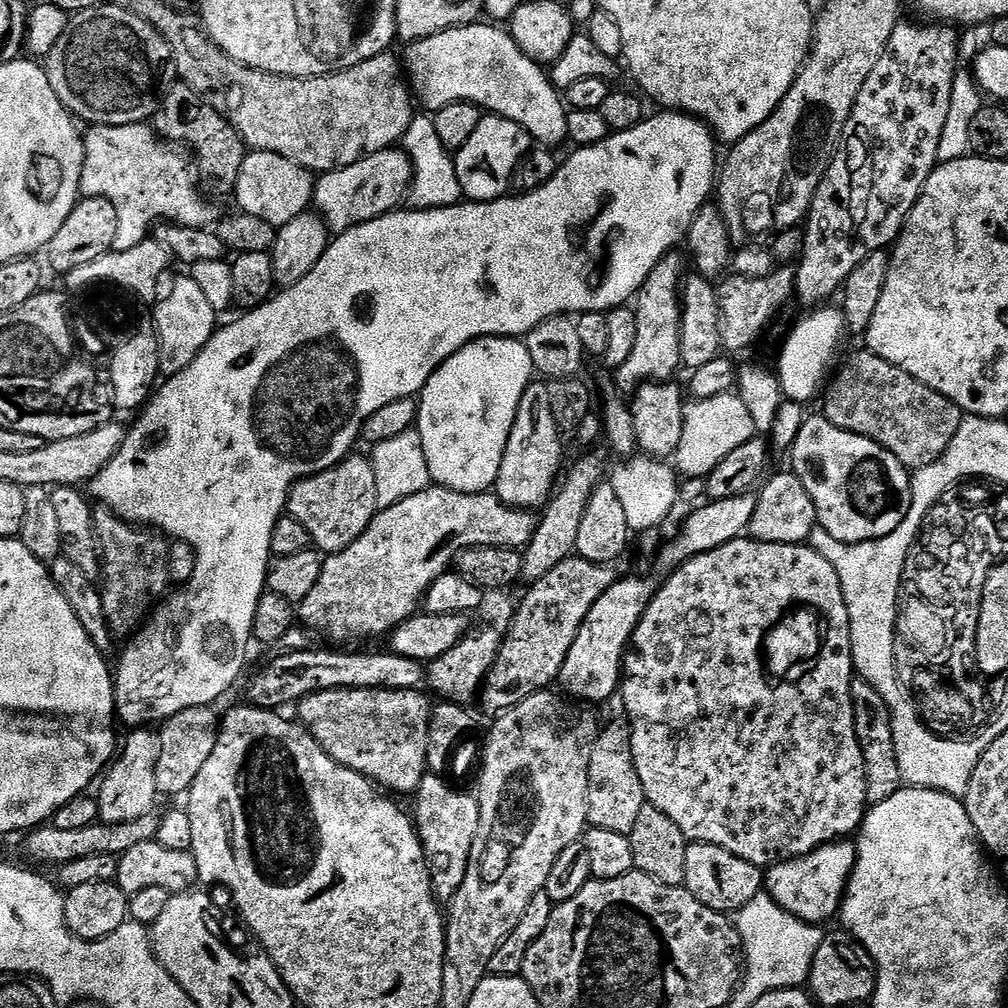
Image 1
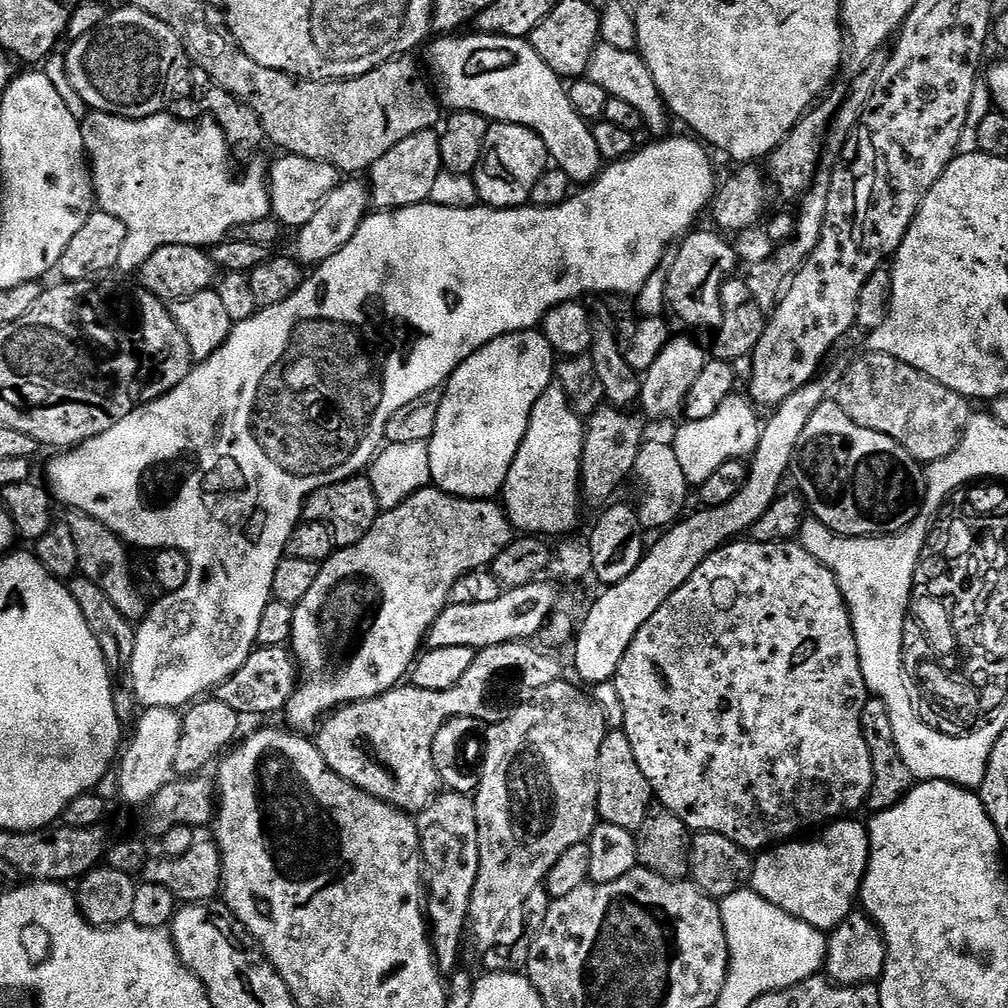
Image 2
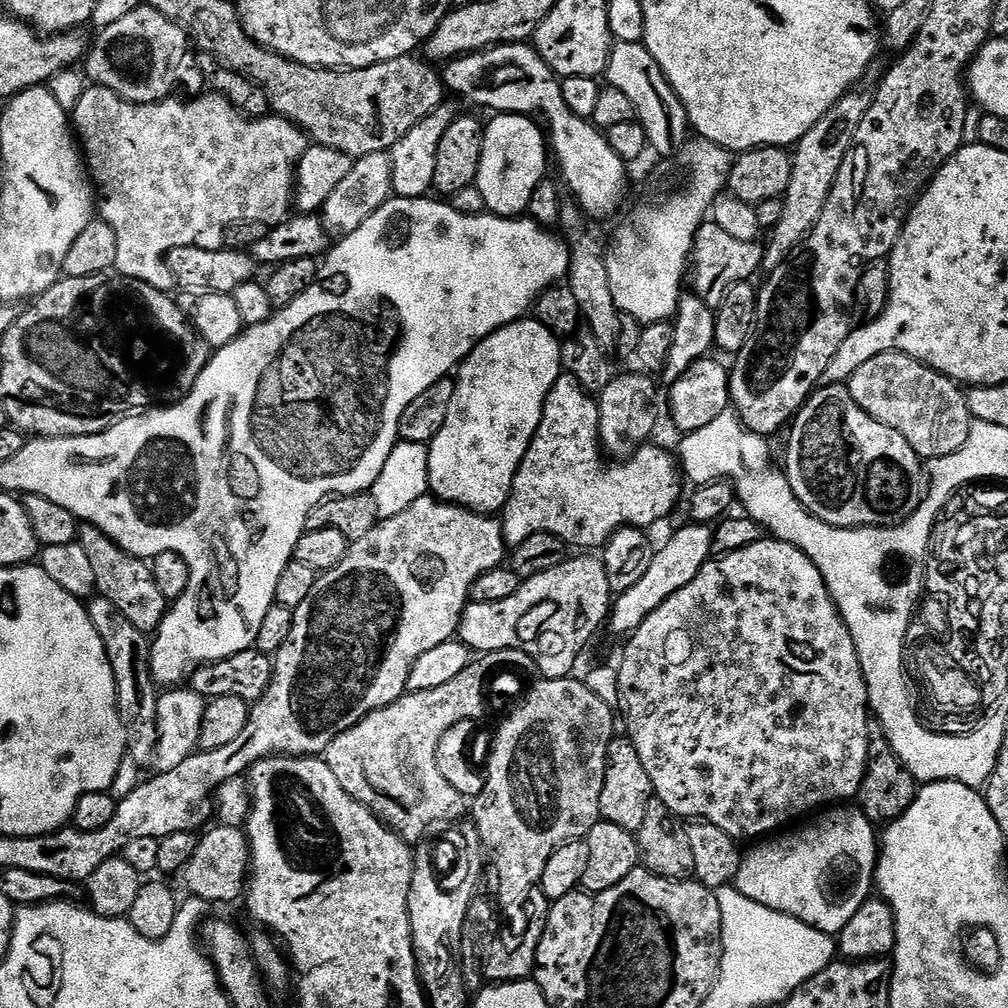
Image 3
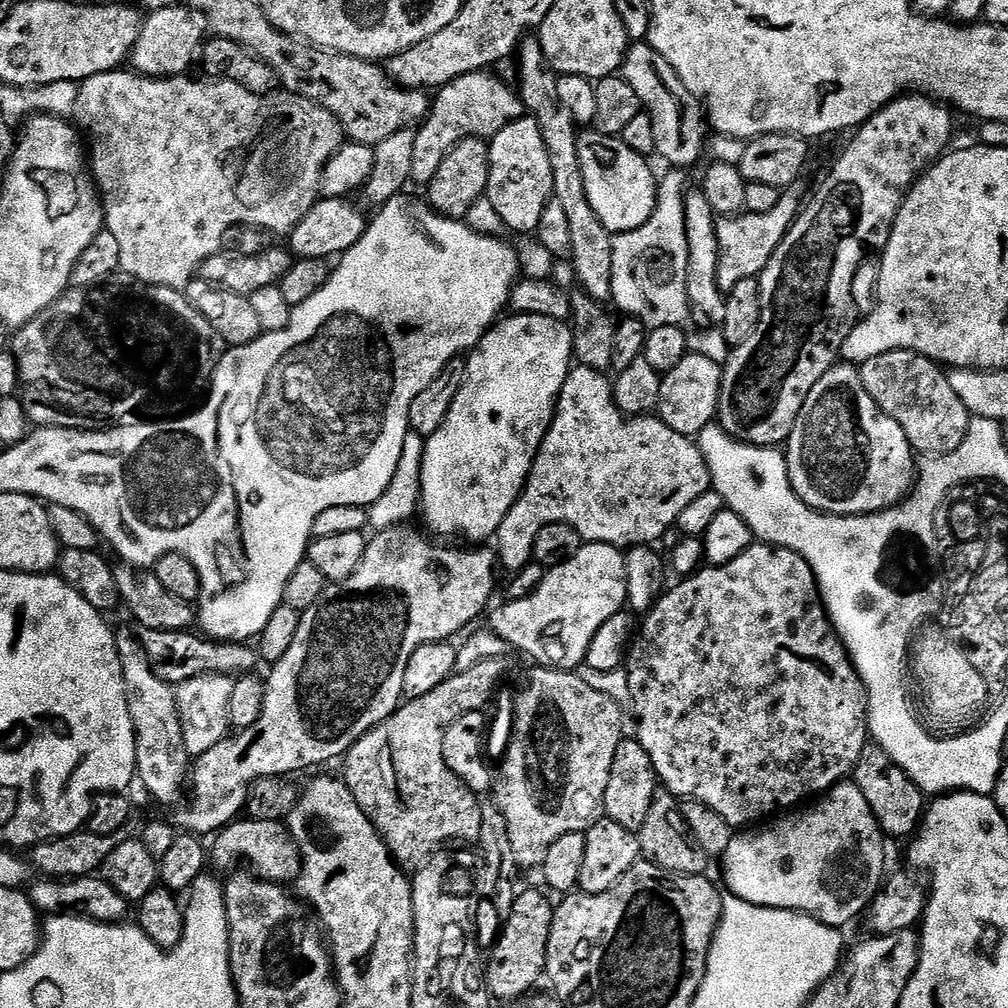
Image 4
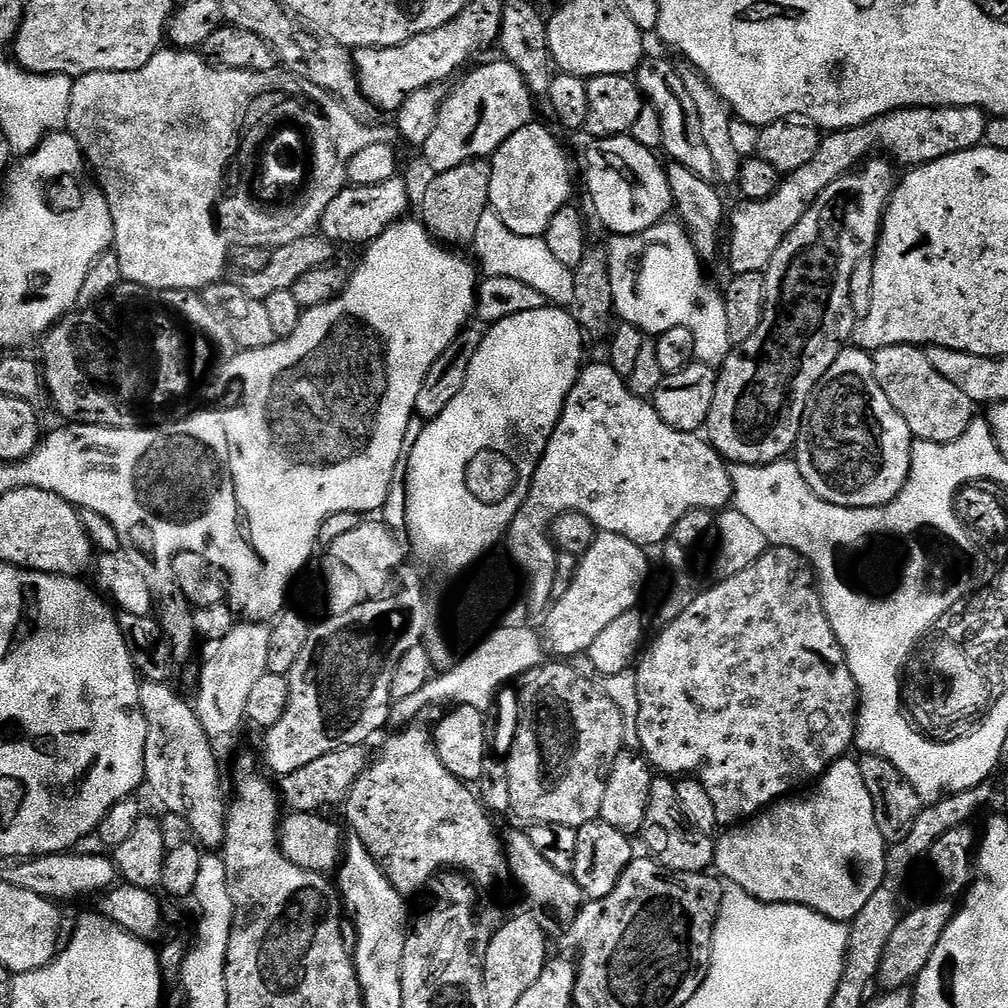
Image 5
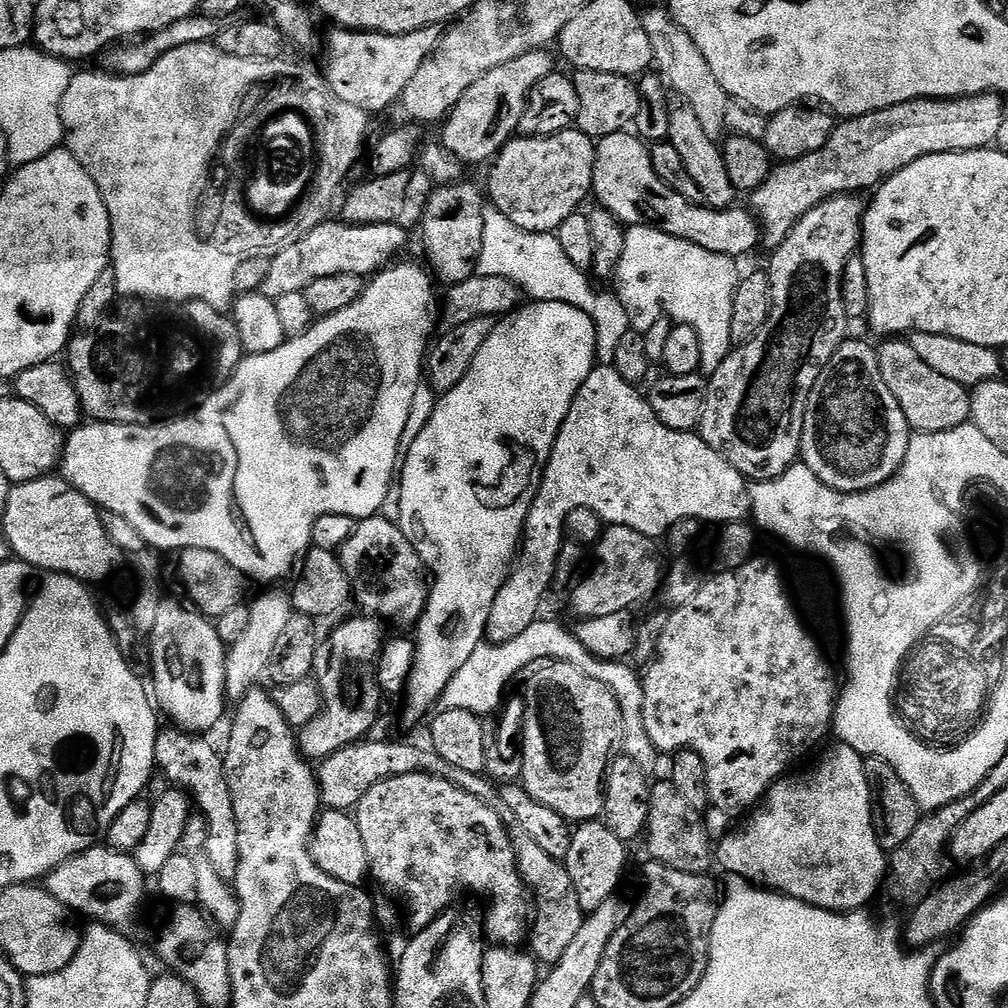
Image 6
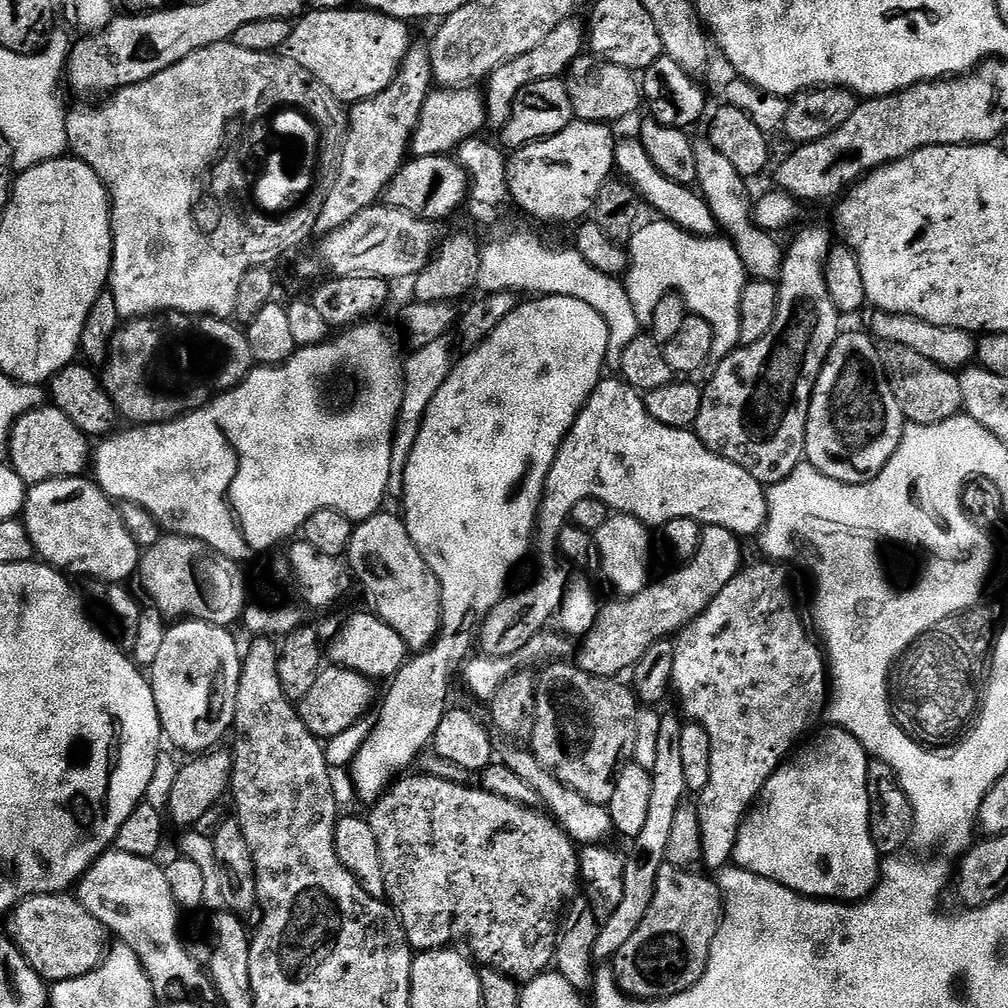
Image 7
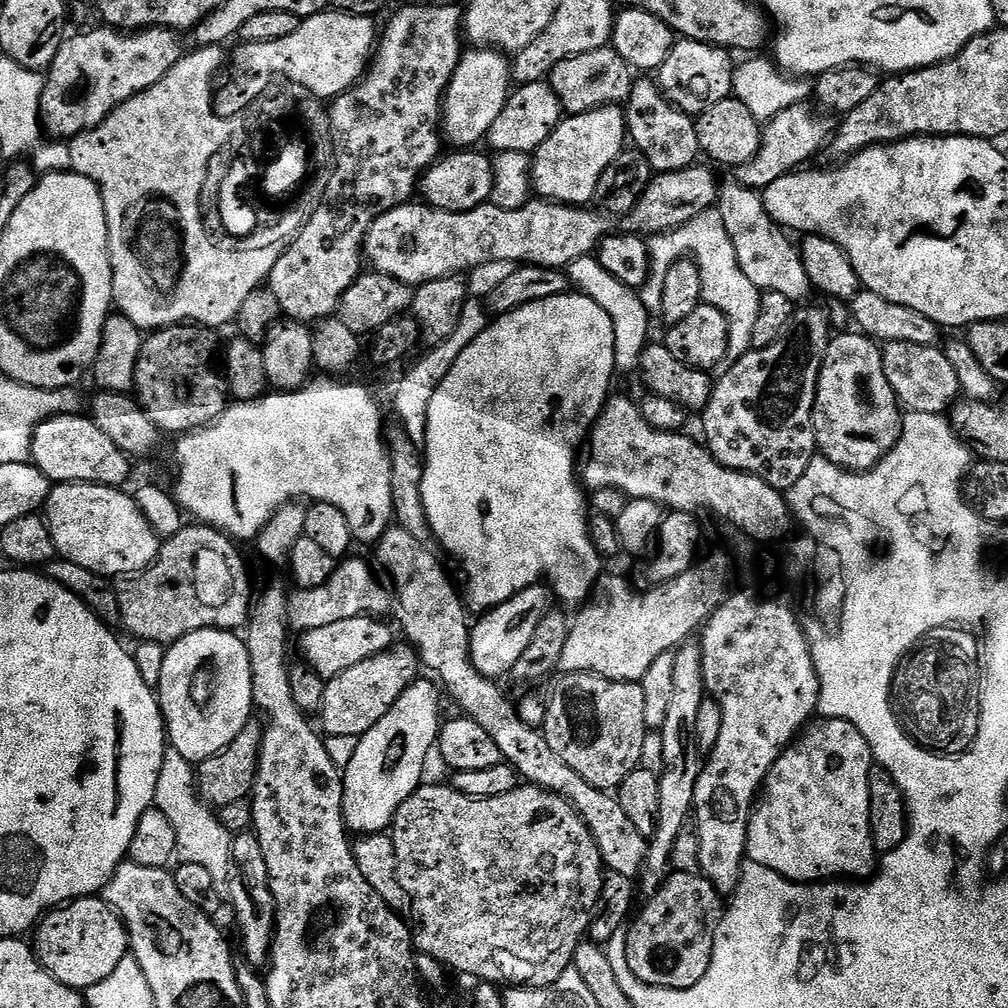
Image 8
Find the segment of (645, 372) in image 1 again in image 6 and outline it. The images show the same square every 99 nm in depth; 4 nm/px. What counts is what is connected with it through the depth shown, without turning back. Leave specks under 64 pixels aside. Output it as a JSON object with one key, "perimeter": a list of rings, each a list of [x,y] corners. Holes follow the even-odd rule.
{"perimeter":[[[983,92],[977,96],[958,96],[954,100],[911,100],[910,102],[902,102],[898,106],[890,106],[886,110],[878,110],[877,112],[871,112],[865,116],[849,116],[841,119],[837,123],[835,130],[830,134],[830,138],[826,138],[826,146],[822,146],[822,150],[814,150],[814,154],[806,154],[806,158],[798,158],[797,160],[789,160],[787,162],[780,162],[773,167],[770,178],[766,178],[766,182],[762,182],[762,186],[758,186],[750,194],[751,211],[754,213],[757,220],[762,225],[762,244],[763,247],[768,250],[774,250],[778,246],[782,246],[782,242],[787,238],[788,231],[795,224],[800,221],[803,216],[810,214],[810,210],[814,210],[814,206],[818,206],[823,200],[830,199],[831,196],[842,196],[845,194],[860,194],[863,193],[863,188],[869,188],[869,190],[875,189],[877,185],[888,179],[898,170],[902,170],[906,166],[910,166],[910,162],[918,162],[918,158],[926,158],[930,154],[942,154],[943,152],[969,152],[975,148],[987,148],[995,145],[996,135],[998,129],[1001,128],[1002,122],[1006,119],[1006,112],[1004,112],[1004,100],[1003,95],[995,92]]]}

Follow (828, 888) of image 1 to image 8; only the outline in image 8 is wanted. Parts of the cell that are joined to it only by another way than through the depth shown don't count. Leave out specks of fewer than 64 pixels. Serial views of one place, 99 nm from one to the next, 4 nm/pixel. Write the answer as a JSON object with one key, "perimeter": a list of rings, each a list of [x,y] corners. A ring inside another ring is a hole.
{"perimeter":[[[820,718],[815,722],[809,723],[797,735],[796,739],[784,749],[783,754],[777,758],[772,769],[768,771],[768,776],[762,785],[762,791],[755,801],[751,816],[748,817],[747,859],[758,862],[758,866],[766,866],[770,870],[782,874],[787,880],[796,881],[797,884],[832,882],[837,878],[871,877],[874,872],[874,865],[878,860],[878,853],[872,847],[872,831],[870,830],[870,786],[868,785],[868,775],[873,766],[874,757],[866,738],[862,738],[862,734],[850,722]]]}

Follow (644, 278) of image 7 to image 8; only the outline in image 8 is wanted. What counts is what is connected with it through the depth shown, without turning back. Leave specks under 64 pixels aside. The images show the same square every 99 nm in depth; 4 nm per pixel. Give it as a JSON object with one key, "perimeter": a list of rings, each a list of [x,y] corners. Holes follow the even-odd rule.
{"perimeter":[[[715,207],[707,208],[681,228],[651,237],[647,243],[652,273],[648,275],[648,282],[642,289],[642,299],[646,307],[650,310],[659,309],[660,287],[666,278],[669,263],[673,260],[691,258],[696,261],[702,274],[703,303],[722,310],[722,314],[726,314],[728,319],[728,349],[724,355],[725,361],[733,364],[751,352],[752,331],[754,322],[758,322],[762,293],[754,286],[754,282],[750,282],[750,278],[746,278],[746,274],[742,274],[742,266],[738,266],[738,258],[734,254],[734,244],[726,234],[726,226],[722,226],[720,212],[716,211]]]}

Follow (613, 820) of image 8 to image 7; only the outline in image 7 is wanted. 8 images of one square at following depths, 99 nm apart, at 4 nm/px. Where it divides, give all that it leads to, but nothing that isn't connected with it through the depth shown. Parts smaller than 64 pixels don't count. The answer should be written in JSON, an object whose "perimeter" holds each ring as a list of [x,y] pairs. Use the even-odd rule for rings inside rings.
{"perimeter":[[[381,510],[375,516],[359,521],[352,529],[352,541],[346,553],[351,575],[360,583],[364,596],[368,599],[367,607],[375,610],[376,617],[386,626],[398,630],[413,653],[422,652],[432,647],[432,641],[440,632],[440,579],[428,568],[424,555],[414,546],[406,530],[403,519],[389,510]],[[512,747],[514,748],[502,756],[502,762],[506,766],[510,766],[510,770],[514,770],[514,774],[518,774],[518,778],[526,781],[532,789],[538,790],[541,805],[547,809],[552,819],[567,832],[571,840],[576,841],[577,845],[587,846],[605,843],[609,839],[607,836],[613,835],[612,815],[608,813],[605,805],[590,802],[586,798],[582,798],[582,794],[578,794],[572,788],[567,788],[562,782],[558,782],[558,778],[554,778],[554,774],[546,771],[542,762],[538,762],[538,758],[527,747]]]}

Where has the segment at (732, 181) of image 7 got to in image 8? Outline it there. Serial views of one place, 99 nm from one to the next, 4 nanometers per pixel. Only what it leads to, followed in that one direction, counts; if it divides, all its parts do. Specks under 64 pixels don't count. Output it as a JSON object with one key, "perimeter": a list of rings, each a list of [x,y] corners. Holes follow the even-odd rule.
{"perimeter":[[[731,182],[719,189],[718,199],[714,205],[722,216],[722,226],[734,244],[734,254],[742,274],[754,282],[761,293],[777,292],[793,302],[804,302],[814,289],[806,270],[800,261],[800,249],[788,241],[789,233],[770,218],[764,205],[764,197],[757,189],[747,188],[739,182]]]}

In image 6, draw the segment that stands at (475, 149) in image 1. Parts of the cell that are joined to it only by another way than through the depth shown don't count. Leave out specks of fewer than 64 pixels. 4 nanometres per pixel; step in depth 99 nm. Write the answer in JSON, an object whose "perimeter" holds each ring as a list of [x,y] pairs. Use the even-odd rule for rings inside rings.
{"perimeter":[[[575,127],[553,136],[513,138],[494,158],[486,192],[496,203],[495,211],[506,214],[514,226],[527,232],[555,233],[570,214],[581,211],[580,203],[590,196],[595,161],[593,137]]]}

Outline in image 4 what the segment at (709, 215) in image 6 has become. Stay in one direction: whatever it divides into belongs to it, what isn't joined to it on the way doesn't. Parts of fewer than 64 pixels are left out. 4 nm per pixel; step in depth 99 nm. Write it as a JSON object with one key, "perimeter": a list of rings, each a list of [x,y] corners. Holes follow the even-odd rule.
{"perimeter":[[[584,130],[579,133],[578,162],[582,162],[582,182],[586,182],[586,198],[590,198],[590,206],[594,206],[594,214],[598,214],[602,226],[610,233],[638,230],[654,214],[658,195],[658,176],[652,173],[649,161],[639,156],[630,146],[626,146],[618,136],[607,136],[595,130]]]}

